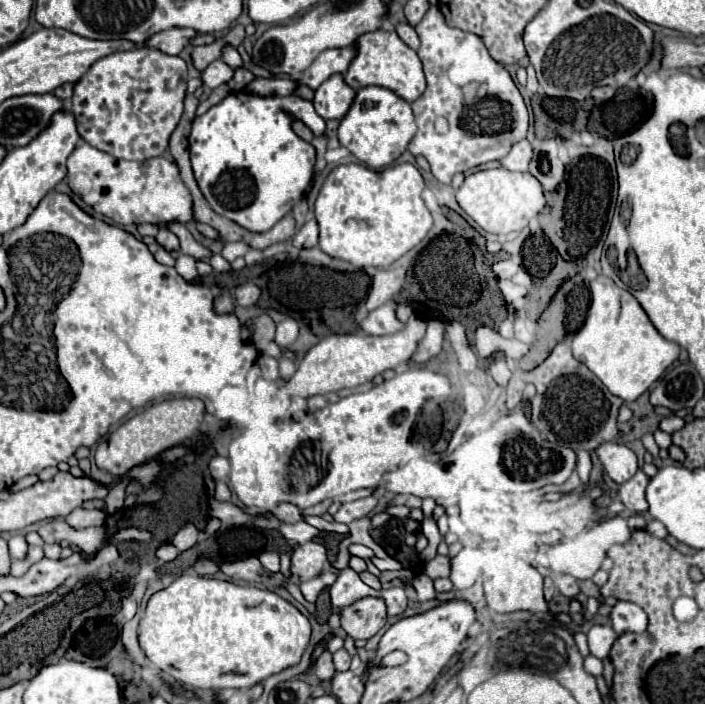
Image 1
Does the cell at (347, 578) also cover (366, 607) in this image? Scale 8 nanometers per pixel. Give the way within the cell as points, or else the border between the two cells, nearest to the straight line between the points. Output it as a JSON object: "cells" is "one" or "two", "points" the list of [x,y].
{"cells":"two","points":[[336,610],[349,606],[349,604],[353,604],[353,602],[367,596],[378,597]]}

